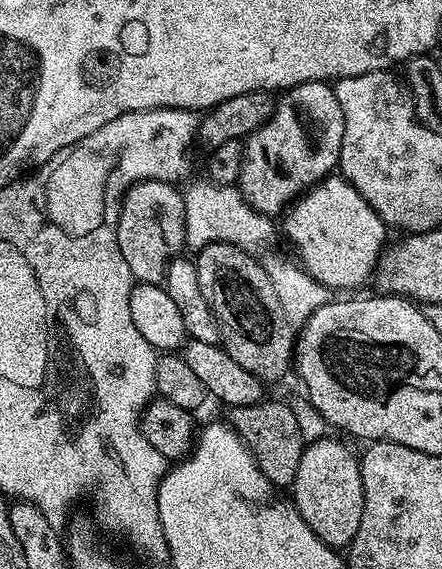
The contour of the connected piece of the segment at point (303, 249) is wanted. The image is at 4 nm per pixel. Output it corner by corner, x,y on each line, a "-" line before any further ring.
340,175
324,177
318,185
302,193
292,205
288,206
284,217
285,237
297,248
296,260
320,285
330,291
336,291
336,289
357,289
368,281
370,284
377,268
377,261
387,245
387,240
385,241
387,226
381,216
369,206
367,199
363,199
363,195
359,195
359,191
355,191
355,187
351,187
351,183
344,177

